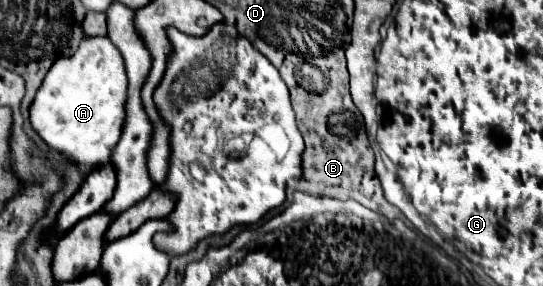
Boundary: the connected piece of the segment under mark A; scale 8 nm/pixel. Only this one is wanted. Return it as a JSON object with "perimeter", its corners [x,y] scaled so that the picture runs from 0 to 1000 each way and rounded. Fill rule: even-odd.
{"perimeter":[[[158,129],[133,199],[110,199],[85,255],[55,367],[55,437],[77,493],[107,528],[151,612],[166,612],[180,577],[203,563],[203,528],[217,500],[228,430],[232,248],[221,178],[199,129]]]}

